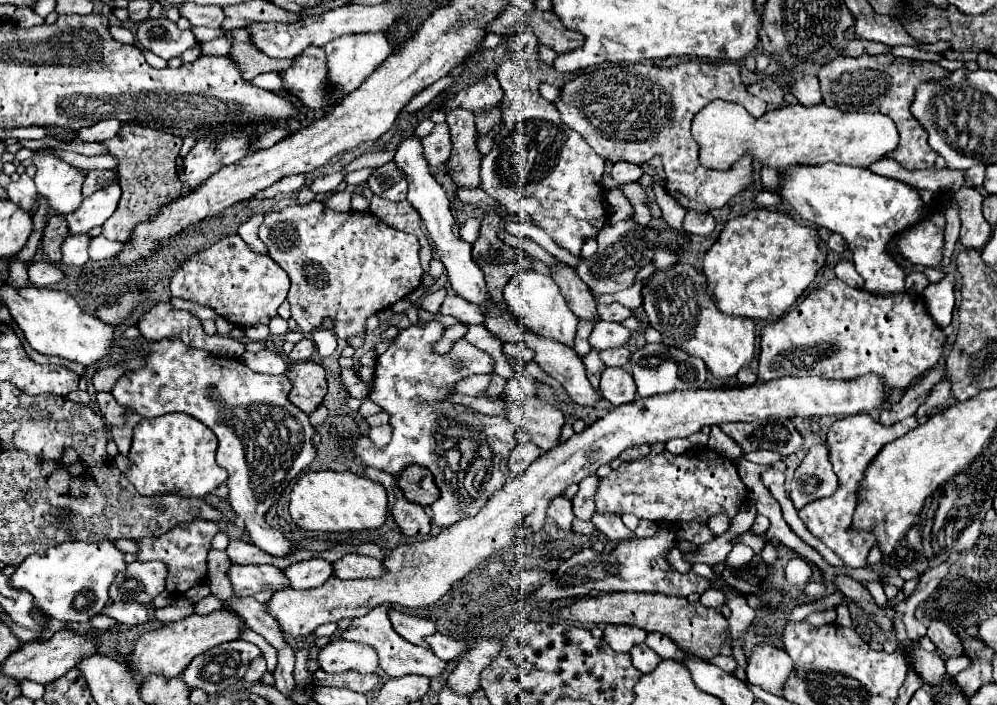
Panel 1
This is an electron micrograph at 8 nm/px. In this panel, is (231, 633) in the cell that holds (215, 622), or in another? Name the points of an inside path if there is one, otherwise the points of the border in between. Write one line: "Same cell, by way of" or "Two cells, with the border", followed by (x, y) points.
Same cell, by way of (223, 627)

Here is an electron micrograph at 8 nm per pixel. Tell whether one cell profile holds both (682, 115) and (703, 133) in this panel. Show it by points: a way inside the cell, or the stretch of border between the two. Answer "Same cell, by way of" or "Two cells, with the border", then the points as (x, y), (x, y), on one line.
Two cells, with the border (699, 161), (699, 145), (692, 137), (691, 122), (694, 115), (697, 115), (700, 109), (703, 109), (710, 103)

